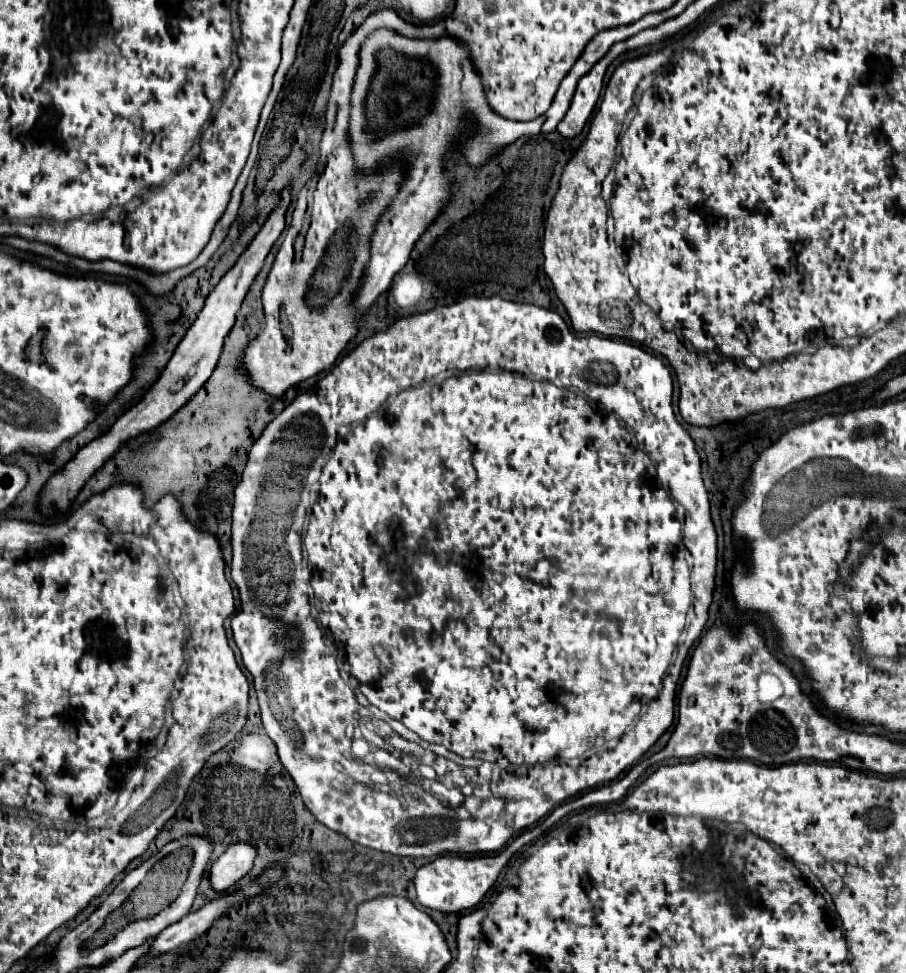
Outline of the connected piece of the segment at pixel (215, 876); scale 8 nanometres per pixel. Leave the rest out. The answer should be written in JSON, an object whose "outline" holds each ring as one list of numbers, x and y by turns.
{"outline":[[247,841,229,845,229,849,211,867,211,885,217,891,231,889,239,879,243,879,255,863,257,847]]}

